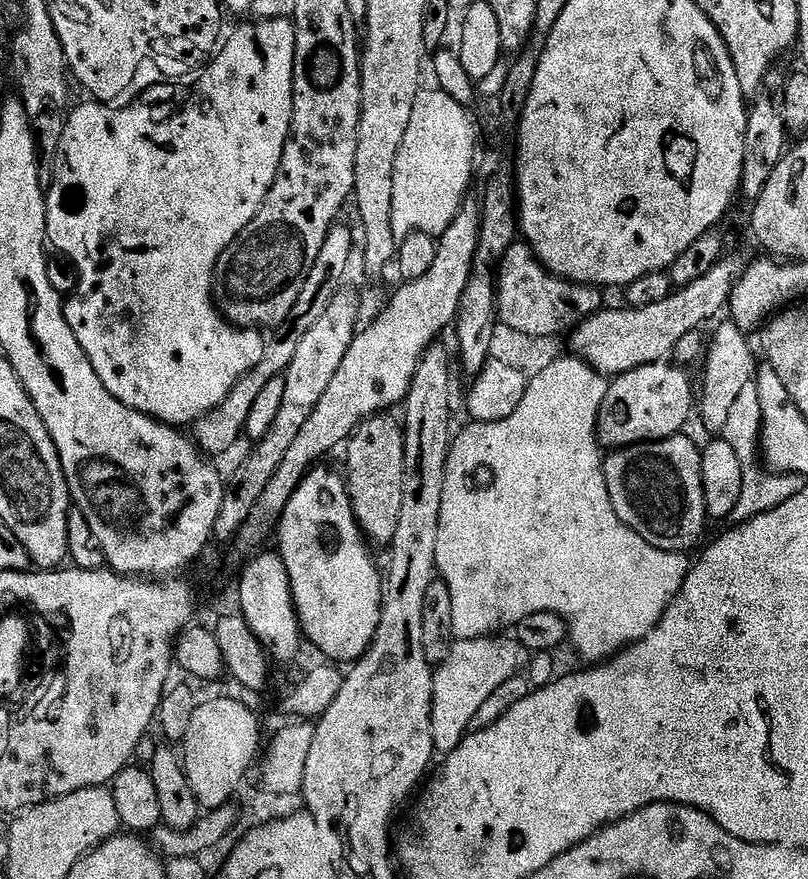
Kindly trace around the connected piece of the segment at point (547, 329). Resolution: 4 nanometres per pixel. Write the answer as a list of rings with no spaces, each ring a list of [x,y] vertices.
[[[517,242],[506,250],[496,273],[496,315],[499,323],[533,341],[547,336],[563,337],[586,318],[601,311],[599,287],[577,284],[549,272],[527,243]]]

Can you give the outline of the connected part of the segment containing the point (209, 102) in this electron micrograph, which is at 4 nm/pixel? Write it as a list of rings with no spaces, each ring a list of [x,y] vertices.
[[[291,19],[283,20],[262,20],[259,22],[251,22],[252,24],[244,24],[232,37],[229,35],[223,41],[222,47],[213,56],[211,64],[199,73],[198,79],[195,81],[195,88],[185,99],[187,108],[183,108],[184,112],[179,111],[174,118],[166,118],[160,120],[156,116],[160,116],[160,110],[146,110],[144,114],[140,112],[132,113],[110,113],[107,109],[98,107],[82,108],[80,112],[72,112],[73,118],[71,124],[68,125],[68,131],[60,132],[60,149],[56,152],[56,181],[53,182],[52,188],[47,189],[46,199],[48,201],[48,213],[46,214],[46,222],[48,223],[48,244],[56,247],[64,256],[69,256],[76,263],[76,268],[80,271],[80,285],[76,288],[76,293],[72,297],[67,297],[64,305],[64,317],[70,326],[70,330],[74,330],[74,338],[78,338],[78,342],[82,346],[82,350],[86,350],[86,358],[90,358],[90,366],[94,366],[94,370],[98,374],[98,378],[102,378],[102,386],[106,386],[106,390],[110,390],[110,394],[114,394],[114,398],[118,398],[126,406],[130,406],[134,410],[138,410],[142,414],[151,416],[154,420],[159,420],[165,424],[173,426],[184,426],[180,424],[191,425],[200,419],[201,416],[207,415],[223,403],[228,395],[241,378],[247,374],[251,368],[258,366],[258,362],[262,362],[262,354],[266,347],[266,340],[259,331],[245,330],[236,327],[235,324],[228,323],[224,319],[219,307],[214,303],[214,277],[216,274],[216,265],[220,263],[220,256],[232,245],[242,234],[242,230],[246,230],[246,226],[250,226],[250,222],[258,214],[258,210],[264,205],[264,200],[268,196],[268,191],[274,186],[276,176],[280,173],[280,163],[282,162],[282,154],[284,147],[288,141],[288,137],[292,135],[292,95],[294,94],[294,62],[296,61],[296,25]]]

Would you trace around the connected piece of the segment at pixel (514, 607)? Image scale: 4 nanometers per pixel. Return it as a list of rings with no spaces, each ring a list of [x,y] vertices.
[[[564,354],[559,360],[556,360],[552,366],[547,367],[541,373],[535,373],[534,379],[529,383],[526,394],[522,398],[522,402],[518,402],[518,410],[514,410],[514,414],[510,414],[510,418],[502,418],[498,422],[486,422],[485,424],[469,423],[469,428],[464,428],[460,433],[455,433],[454,439],[451,441],[448,450],[448,461],[446,462],[446,478],[444,479],[444,489],[442,490],[442,514],[438,522],[438,550],[436,551],[436,571],[439,579],[444,579],[444,584],[448,587],[448,600],[452,603],[452,632],[456,635],[457,641],[462,640],[479,640],[481,638],[491,637],[493,634],[500,634],[503,628],[515,629],[526,618],[530,618],[530,614],[538,614],[539,612],[553,612],[558,614],[568,624],[568,640],[573,644],[582,655],[588,659],[588,662],[603,662],[616,653],[622,651],[623,648],[630,644],[636,644],[643,636],[648,636],[650,630],[656,628],[656,623],[664,617],[664,612],[672,605],[672,599],[680,593],[681,586],[684,585],[684,579],[688,577],[690,567],[689,557],[683,552],[667,552],[658,546],[654,546],[650,542],[646,542],[646,538],[642,538],[630,526],[626,526],[626,522],[622,522],[622,518],[618,518],[618,514],[614,510],[614,502],[610,502],[610,490],[606,486],[606,478],[604,477],[605,457],[602,455],[602,445],[596,434],[596,423],[600,417],[600,407],[608,393],[609,377],[603,376],[600,372],[593,370],[589,364],[580,359],[575,354]]]

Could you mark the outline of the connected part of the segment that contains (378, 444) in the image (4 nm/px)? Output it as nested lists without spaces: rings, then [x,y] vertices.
[[[392,414],[372,416],[358,425],[347,441],[347,448],[346,483],[356,521],[373,545],[391,545],[398,530],[404,493],[404,429],[401,421],[397,417],[395,420]]]

